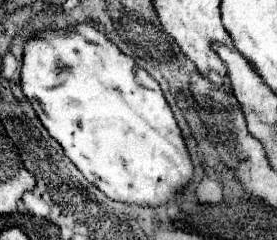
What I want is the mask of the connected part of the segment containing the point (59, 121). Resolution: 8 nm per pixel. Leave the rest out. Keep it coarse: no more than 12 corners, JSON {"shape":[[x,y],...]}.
{"shape":[[92,25],[28,41],[22,91],[110,199],[194,163],[160,85]]}

